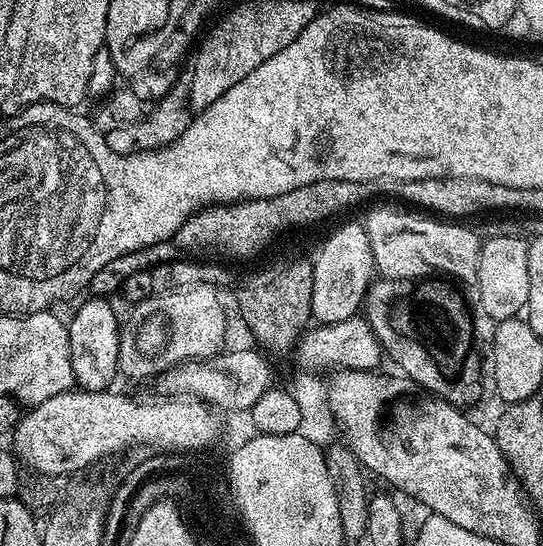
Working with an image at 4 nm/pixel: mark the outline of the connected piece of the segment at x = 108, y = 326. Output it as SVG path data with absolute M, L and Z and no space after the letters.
M89 297L89 302L84 302L72 314L72 319L67 319L68 339L70 340L70 364L74 368L76 377L75 385L82 390L106 390L118 378L118 363L120 360L120 328L121 319L116 319L116 310L111 306L107 297Z

